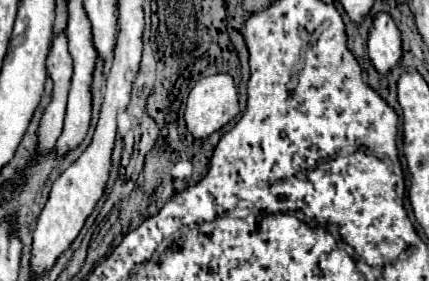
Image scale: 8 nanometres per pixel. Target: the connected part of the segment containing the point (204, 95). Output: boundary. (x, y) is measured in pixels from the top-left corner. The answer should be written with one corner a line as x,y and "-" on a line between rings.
229,74
201,78
187,98
185,124
195,138
207,138
239,114
237,88

